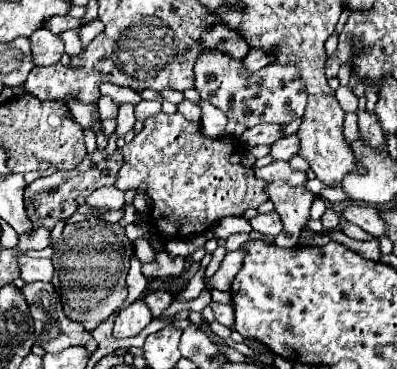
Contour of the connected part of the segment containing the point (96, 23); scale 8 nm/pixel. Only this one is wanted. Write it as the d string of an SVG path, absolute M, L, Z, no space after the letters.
M94 19L94 21L86 23L86 25L78 31L78 35L80 35L80 41L82 41L84 45L90 45L90 41L92 41L98 33L102 33L102 31L104 31L104 23L102 23L100 19Z

